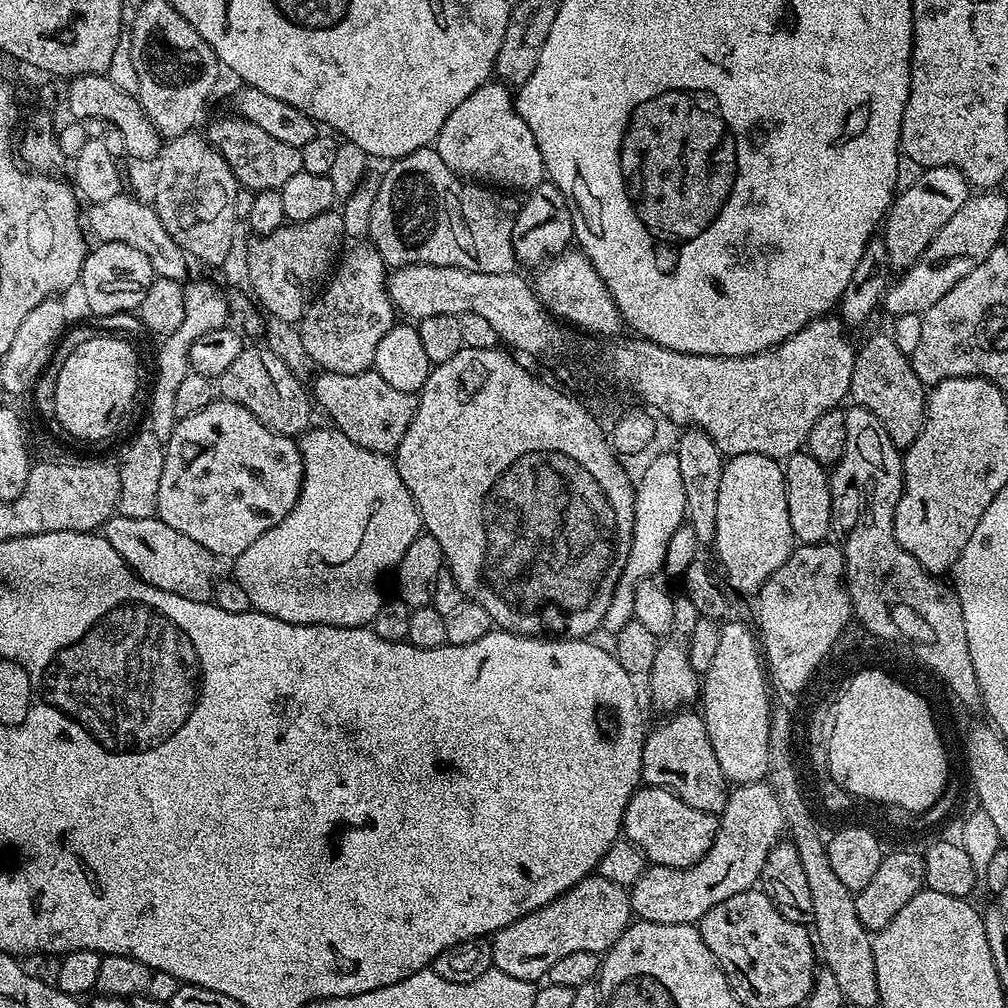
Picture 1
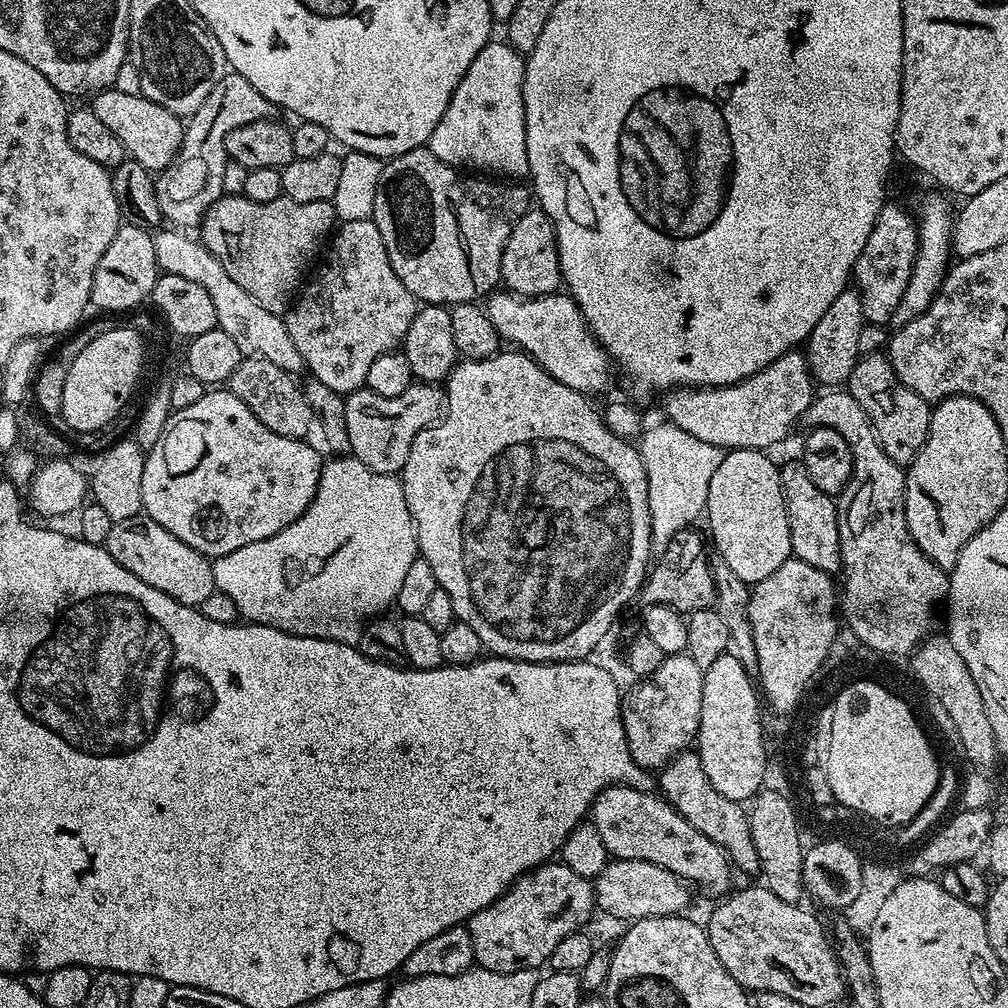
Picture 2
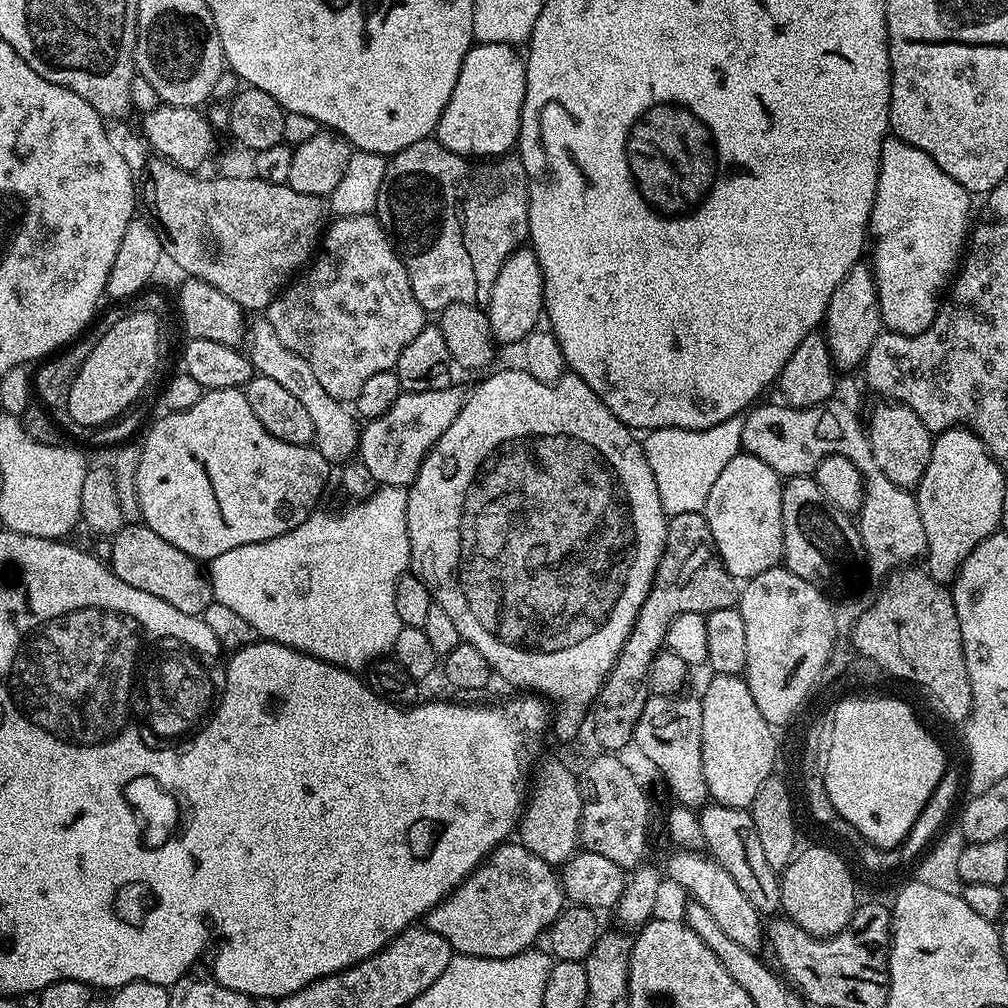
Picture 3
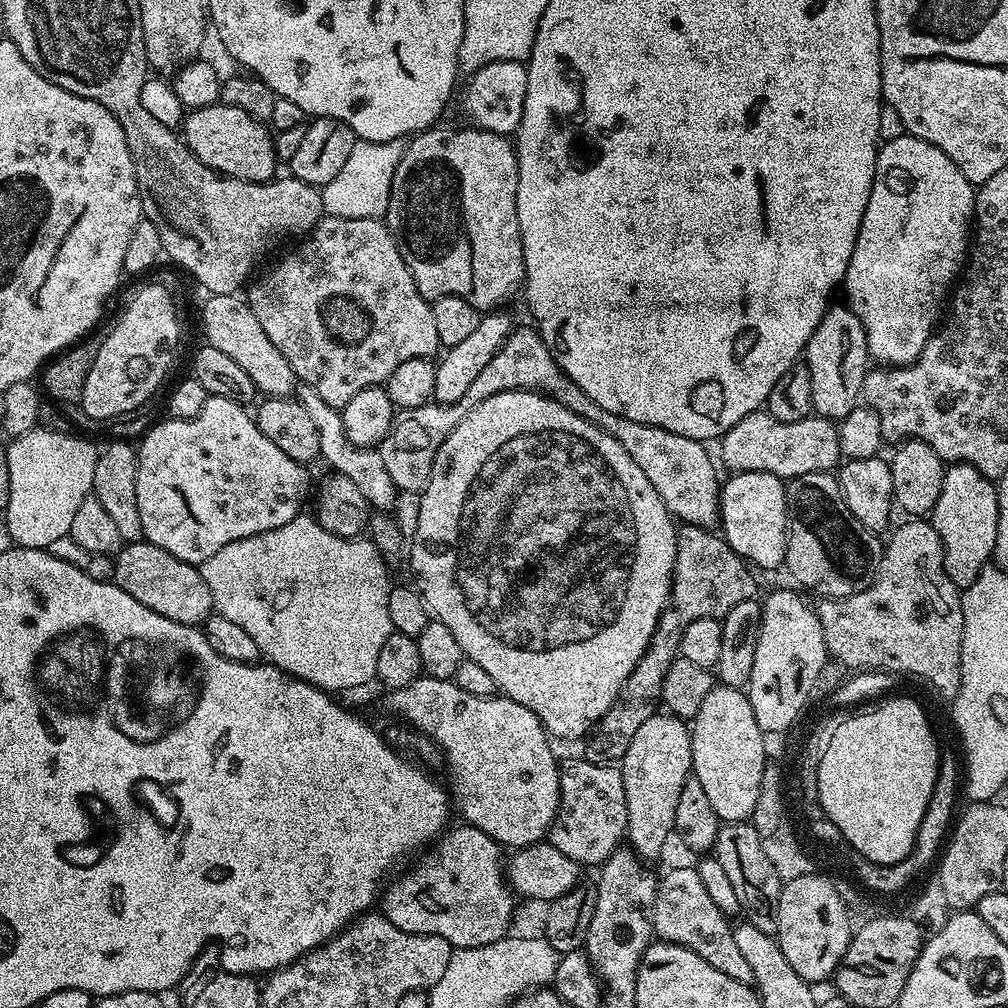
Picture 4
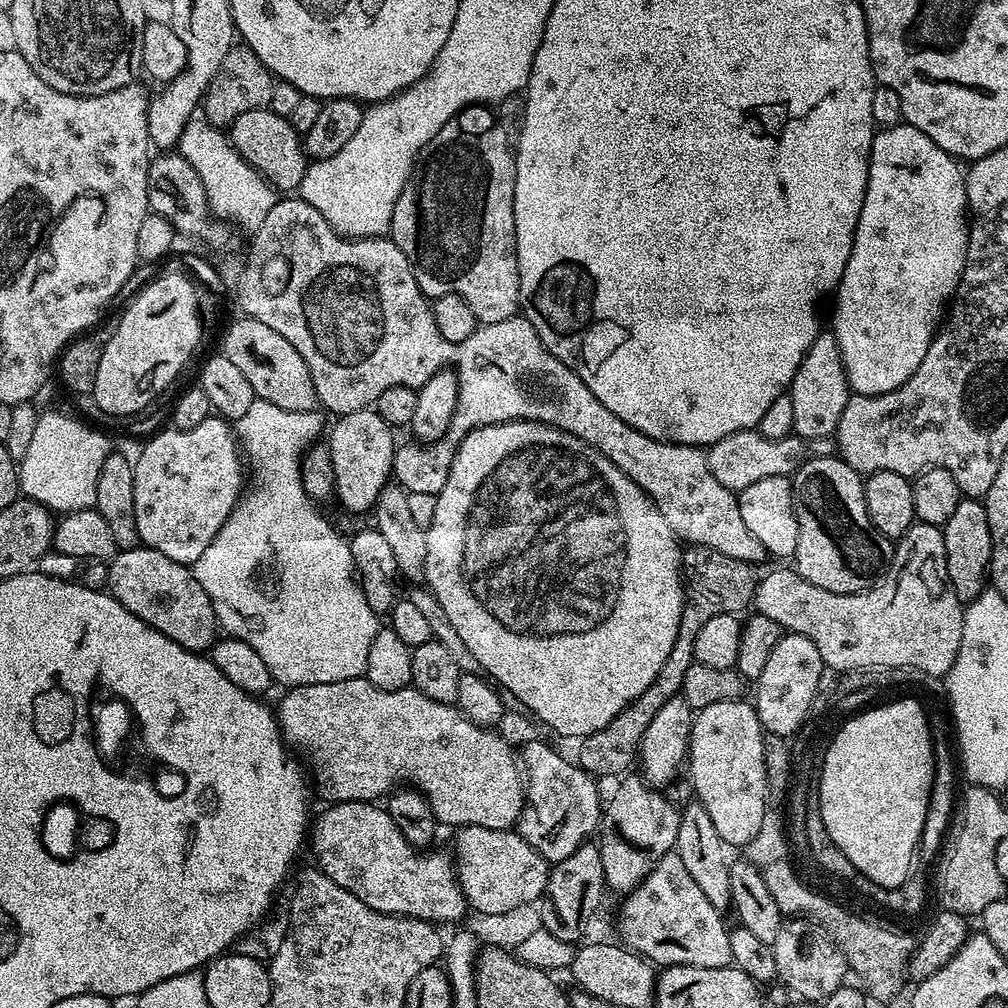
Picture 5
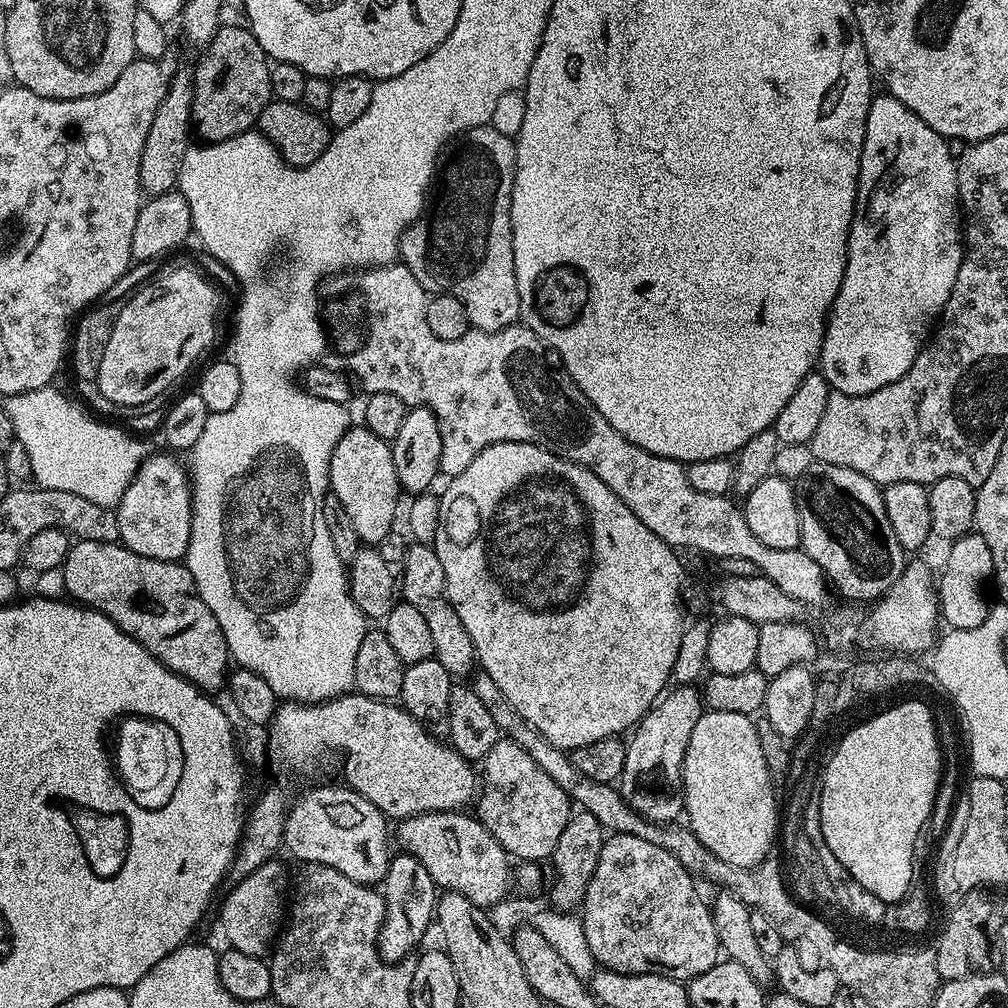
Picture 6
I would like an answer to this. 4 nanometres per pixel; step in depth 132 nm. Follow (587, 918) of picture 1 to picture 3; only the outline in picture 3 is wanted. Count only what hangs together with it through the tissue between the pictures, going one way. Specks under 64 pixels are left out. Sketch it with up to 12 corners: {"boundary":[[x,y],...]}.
{"boundary":[[505,842],[426,926],[510,958],[566,907],[557,869]]}

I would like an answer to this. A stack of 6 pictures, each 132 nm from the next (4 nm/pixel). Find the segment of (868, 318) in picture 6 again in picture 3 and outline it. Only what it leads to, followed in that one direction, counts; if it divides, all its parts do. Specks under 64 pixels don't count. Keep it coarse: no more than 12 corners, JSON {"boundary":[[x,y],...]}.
{"boundary":[[895,138],[870,275],[880,323],[936,320],[970,236],[968,191]]}

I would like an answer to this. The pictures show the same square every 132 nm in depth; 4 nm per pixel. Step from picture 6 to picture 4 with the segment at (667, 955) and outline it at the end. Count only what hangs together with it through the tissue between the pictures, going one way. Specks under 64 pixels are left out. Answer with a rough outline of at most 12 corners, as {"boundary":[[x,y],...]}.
{"boundary":[[695,867],[659,881],[652,931],[734,982],[752,971]]}

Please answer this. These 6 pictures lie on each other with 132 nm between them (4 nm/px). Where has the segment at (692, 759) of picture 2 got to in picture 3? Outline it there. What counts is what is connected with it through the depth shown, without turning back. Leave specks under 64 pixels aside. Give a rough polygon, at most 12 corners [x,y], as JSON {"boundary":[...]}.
{"boundary":[[747,808],[699,809],[707,855],[761,914],[779,913],[777,869]]}

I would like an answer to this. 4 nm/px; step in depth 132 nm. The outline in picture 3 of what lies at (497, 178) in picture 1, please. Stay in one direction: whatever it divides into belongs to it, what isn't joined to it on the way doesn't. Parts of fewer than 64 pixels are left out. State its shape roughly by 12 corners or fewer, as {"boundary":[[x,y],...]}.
{"boundary":[[469,48],[434,138],[469,158],[517,147],[526,60]]}

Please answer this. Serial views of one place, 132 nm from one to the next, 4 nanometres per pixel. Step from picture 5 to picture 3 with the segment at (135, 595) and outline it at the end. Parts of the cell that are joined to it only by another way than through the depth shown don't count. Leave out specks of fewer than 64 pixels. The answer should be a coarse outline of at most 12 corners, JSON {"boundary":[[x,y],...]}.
{"boundary":[[142,522],[111,537],[112,572],[134,590],[203,617],[201,561]]}

